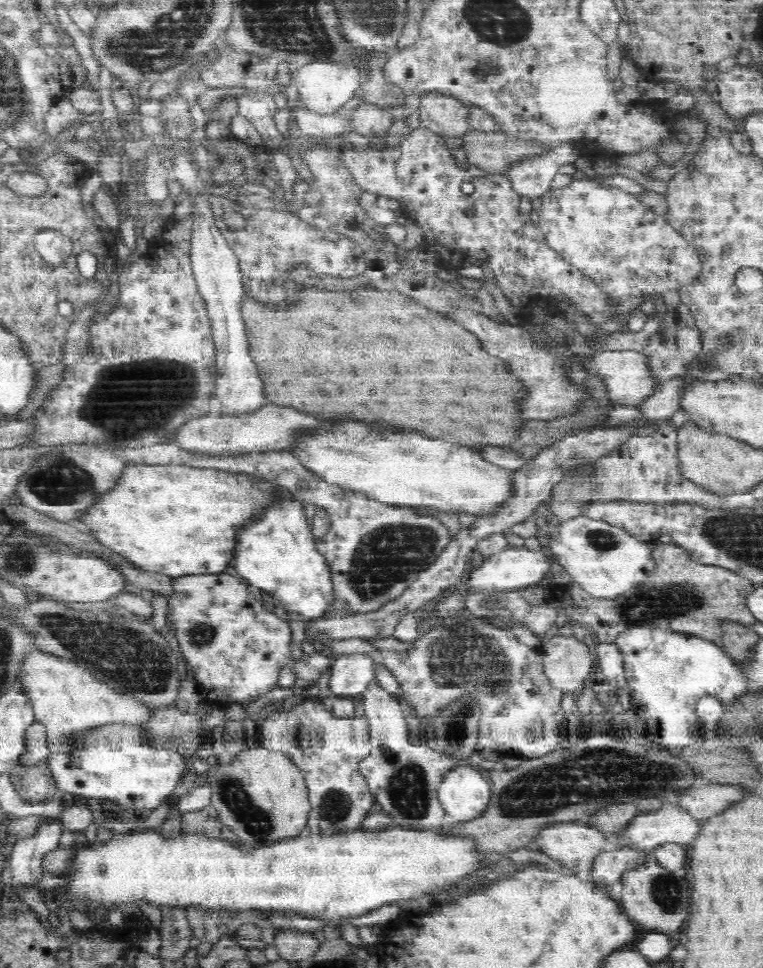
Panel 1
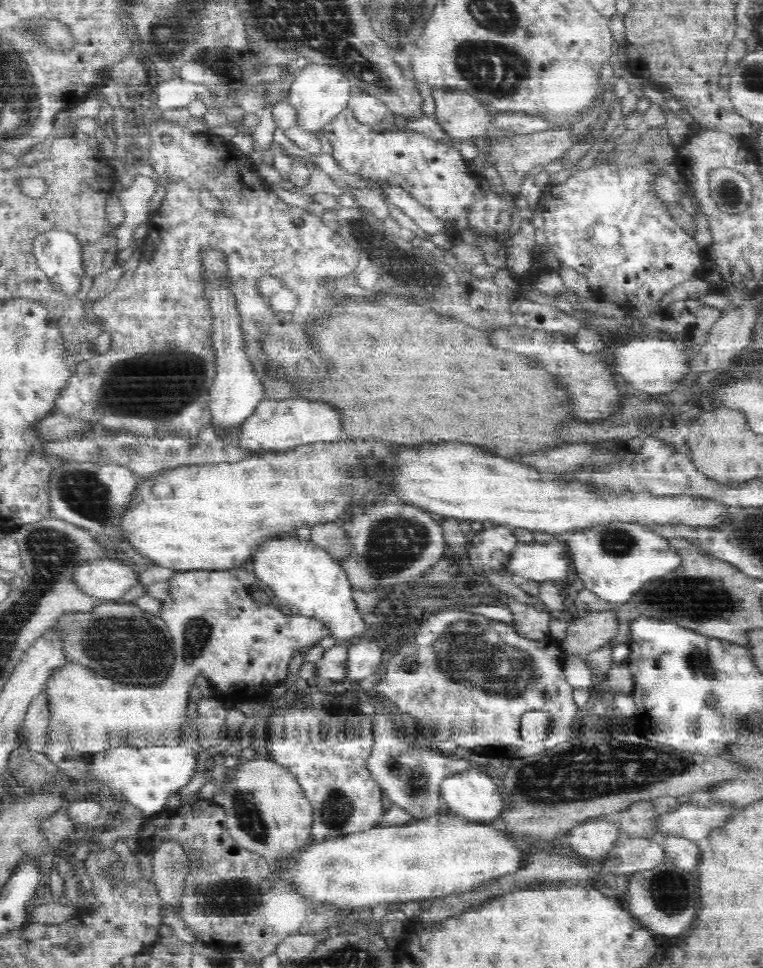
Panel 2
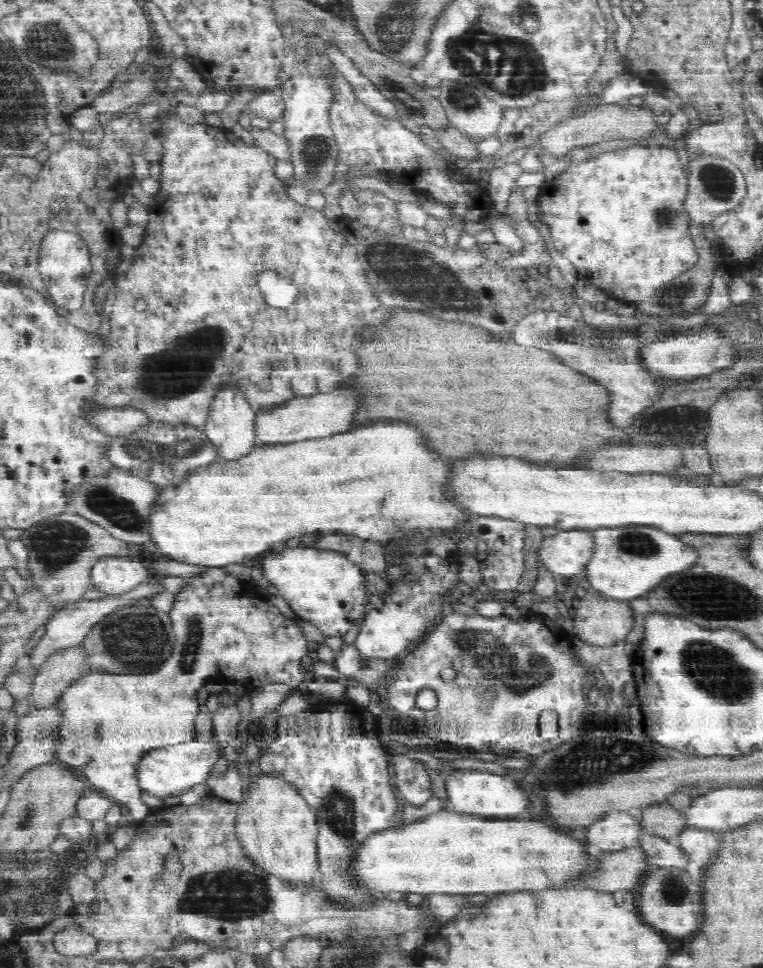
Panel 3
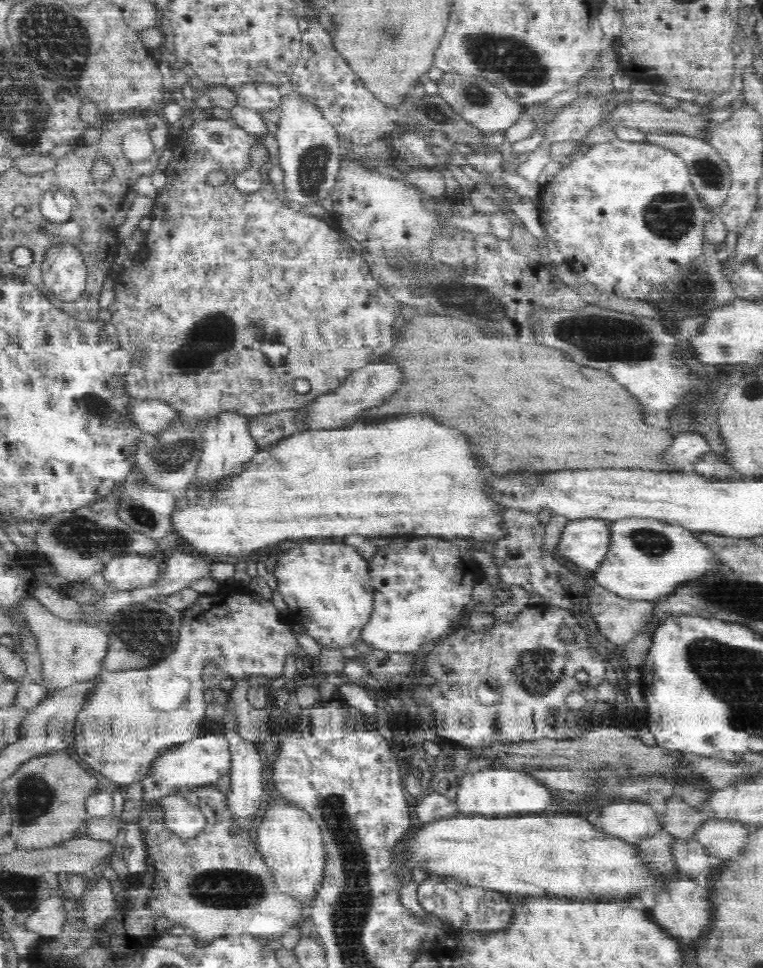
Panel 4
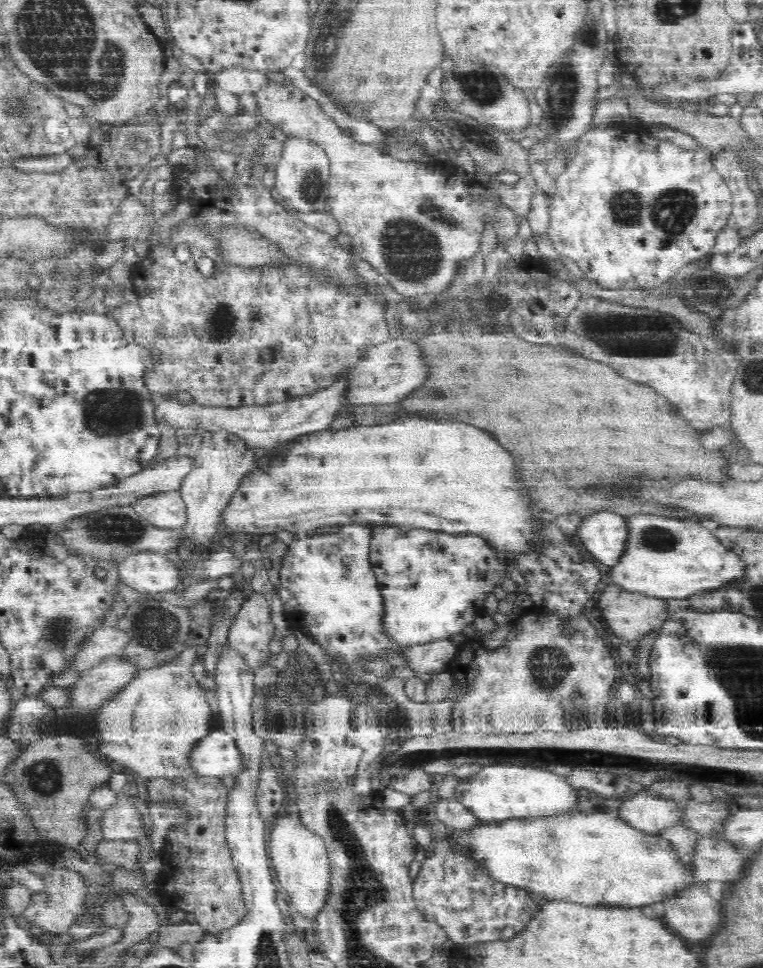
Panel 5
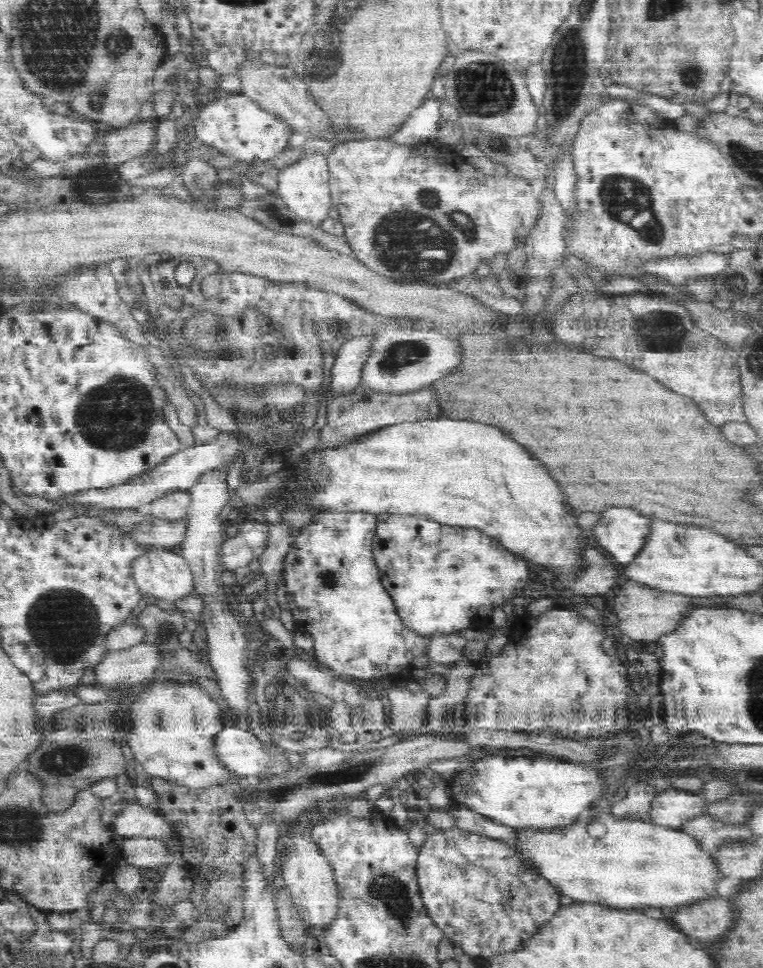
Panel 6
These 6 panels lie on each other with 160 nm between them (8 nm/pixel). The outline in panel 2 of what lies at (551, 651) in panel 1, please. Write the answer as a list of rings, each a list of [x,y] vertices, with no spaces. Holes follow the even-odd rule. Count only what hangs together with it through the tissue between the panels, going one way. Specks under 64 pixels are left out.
[[[614,606],[598,612],[586,609],[584,616],[575,618],[576,620],[569,622],[567,637],[563,640],[563,650],[566,654],[579,656],[594,652],[620,634]]]

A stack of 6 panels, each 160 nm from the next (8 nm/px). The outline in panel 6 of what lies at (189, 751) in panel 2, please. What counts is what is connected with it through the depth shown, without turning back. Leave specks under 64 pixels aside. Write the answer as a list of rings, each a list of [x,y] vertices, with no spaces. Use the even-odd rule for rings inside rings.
[[[235,723],[234,726],[226,726],[222,732],[217,734],[218,756],[230,770],[238,774],[241,780],[254,779],[258,774],[264,774],[268,770],[276,773],[292,767],[293,765],[290,764],[288,756],[286,756],[286,749],[273,740],[270,744],[262,742],[252,731],[242,728],[239,723]]]

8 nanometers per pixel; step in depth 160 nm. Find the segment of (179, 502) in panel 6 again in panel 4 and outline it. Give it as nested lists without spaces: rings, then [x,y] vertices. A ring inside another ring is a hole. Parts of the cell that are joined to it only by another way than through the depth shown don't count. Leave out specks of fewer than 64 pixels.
[[[126,482],[122,485],[119,515],[126,524],[130,525],[130,528],[154,538],[161,538],[169,532],[174,532],[173,514],[177,511],[177,498],[170,491],[147,483]]]

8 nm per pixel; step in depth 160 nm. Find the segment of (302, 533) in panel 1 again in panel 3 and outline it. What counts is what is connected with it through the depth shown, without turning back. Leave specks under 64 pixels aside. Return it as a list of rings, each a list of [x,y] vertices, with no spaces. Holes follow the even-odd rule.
[[[290,548],[281,553],[265,554],[263,557],[263,574],[278,589],[278,595],[289,604],[290,608],[304,620],[311,622],[325,637],[344,636],[354,624],[366,614],[368,605],[368,588],[365,570],[353,557],[335,550],[314,550],[314,548]]]

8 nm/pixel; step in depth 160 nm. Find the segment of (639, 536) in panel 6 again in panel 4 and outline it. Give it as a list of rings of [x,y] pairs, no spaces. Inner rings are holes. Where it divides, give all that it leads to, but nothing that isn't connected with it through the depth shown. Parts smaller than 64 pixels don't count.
[[[595,516],[572,518],[563,531],[558,556],[569,566],[597,571],[610,552],[612,520]]]

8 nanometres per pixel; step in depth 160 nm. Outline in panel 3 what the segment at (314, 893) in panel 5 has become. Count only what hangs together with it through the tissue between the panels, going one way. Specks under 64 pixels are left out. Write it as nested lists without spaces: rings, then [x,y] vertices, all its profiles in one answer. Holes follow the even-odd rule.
[[[260,777],[250,785],[249,797],[245,795],[242,814],[237,822],[237,835],[246,853],[264,871],[276,876],[283,883],[309,889],[314,887],[314,874],[319,869],[319,828],[311,812],[295,788],[282,780]]]

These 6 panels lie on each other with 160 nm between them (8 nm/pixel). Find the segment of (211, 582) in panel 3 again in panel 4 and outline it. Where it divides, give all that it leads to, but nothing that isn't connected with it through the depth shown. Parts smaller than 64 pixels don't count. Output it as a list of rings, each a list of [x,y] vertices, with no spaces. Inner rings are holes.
[[[234,589],[232,594],[224,594],[223,601],[215,595],[200,597],[183,611],[183,625],[177,645],[164,660],[154,666],[139,669],[118,672],[101,669],[103,683],[91,694],[87,705],[77,716],[77,739],[71,747],[73,754],[121,789],[142,781],[153,771],[154,763],[166,751],[202,736],[207,705],[204,701],[202,669],[207,662],[213,662],[226,672],[226,676],[236,681],[254,675],[275,678],[282,675],[284,659],[297,650],[297,644],[291,627],[280,621],[279,613],[271,599],[249,591]]]

